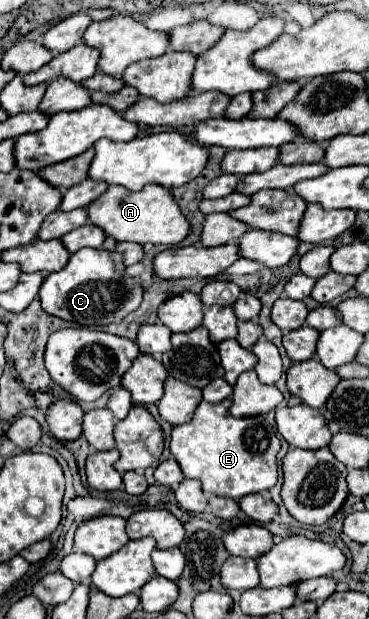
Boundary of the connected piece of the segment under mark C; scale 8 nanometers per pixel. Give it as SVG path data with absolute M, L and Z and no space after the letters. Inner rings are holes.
M83 248L71 254L67 266L55 274L45 276L39 288L41 308L57 318L77 322L81 326L105 326L121 322L127 314L139 308L143 286L139 278L125 276L121 256L103 248Z

